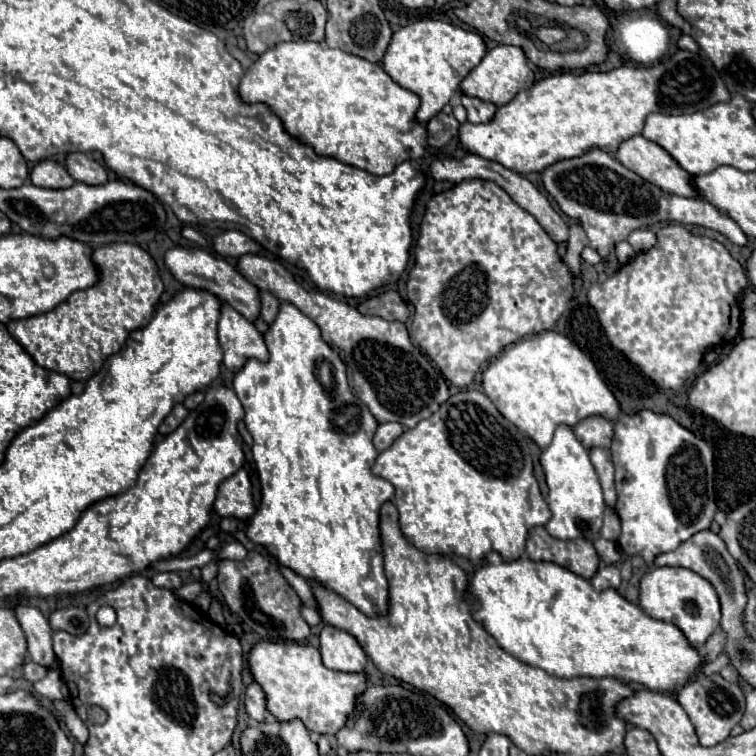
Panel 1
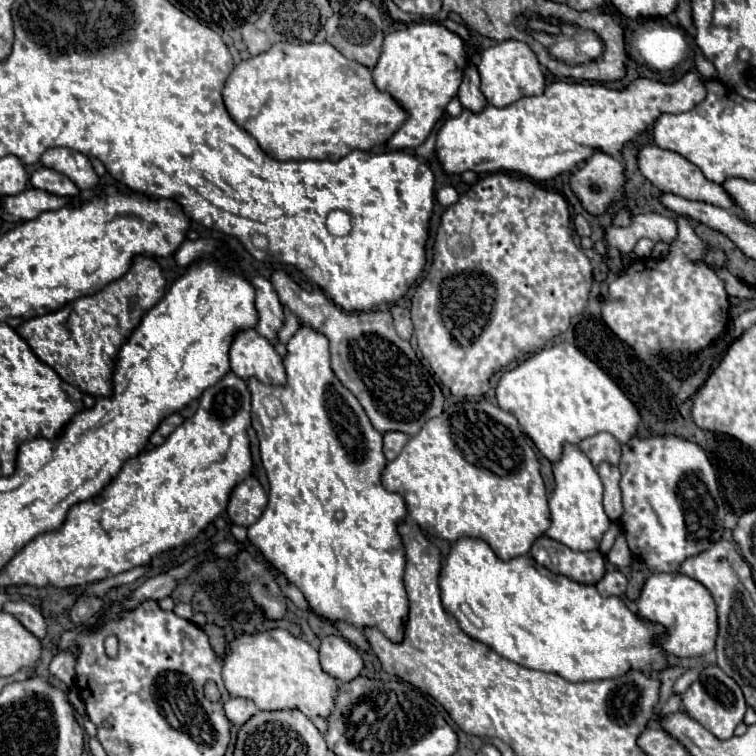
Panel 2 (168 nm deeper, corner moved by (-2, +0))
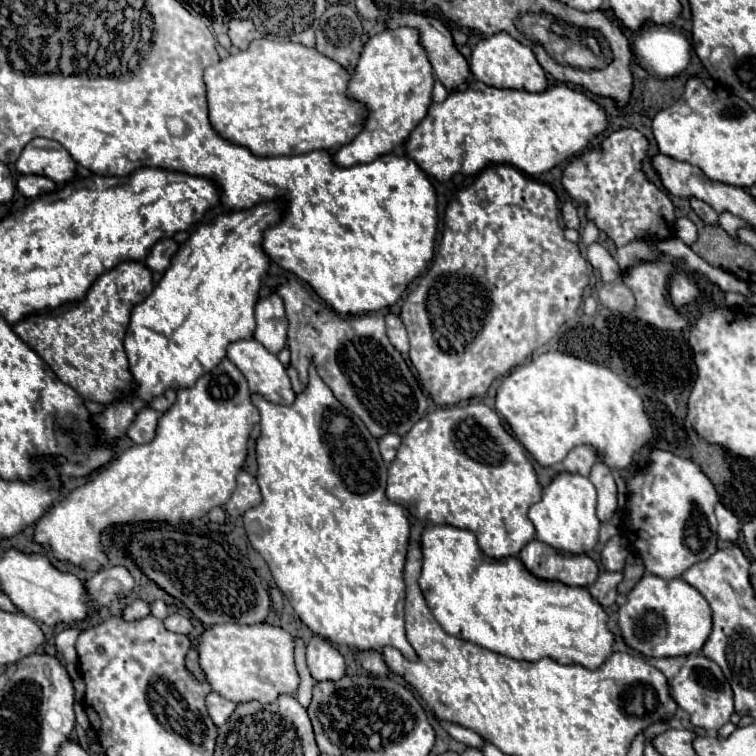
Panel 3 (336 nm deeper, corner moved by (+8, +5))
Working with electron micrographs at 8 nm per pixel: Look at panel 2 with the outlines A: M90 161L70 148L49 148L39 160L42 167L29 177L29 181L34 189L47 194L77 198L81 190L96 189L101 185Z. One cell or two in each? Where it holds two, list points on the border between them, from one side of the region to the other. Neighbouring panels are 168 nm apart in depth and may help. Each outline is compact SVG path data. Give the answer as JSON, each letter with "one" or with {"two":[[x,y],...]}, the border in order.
{"A":{"two":[[42,167],[49,167],[59,171],[80,190]]}}

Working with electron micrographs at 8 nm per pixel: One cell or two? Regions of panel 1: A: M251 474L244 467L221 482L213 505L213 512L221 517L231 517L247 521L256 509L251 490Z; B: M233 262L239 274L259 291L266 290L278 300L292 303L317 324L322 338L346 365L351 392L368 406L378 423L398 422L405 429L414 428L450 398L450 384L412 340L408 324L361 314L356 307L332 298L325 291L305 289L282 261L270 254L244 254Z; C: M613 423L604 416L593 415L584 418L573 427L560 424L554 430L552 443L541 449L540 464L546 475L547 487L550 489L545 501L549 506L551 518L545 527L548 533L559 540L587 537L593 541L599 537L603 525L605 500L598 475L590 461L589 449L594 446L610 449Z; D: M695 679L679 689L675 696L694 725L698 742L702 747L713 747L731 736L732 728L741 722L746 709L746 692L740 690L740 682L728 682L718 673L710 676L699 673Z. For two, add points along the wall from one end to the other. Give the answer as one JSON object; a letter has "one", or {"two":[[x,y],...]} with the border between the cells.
{"A":"one","B":"one","C":{"two":[[573,427],[572,430],[575,437],[588,449]]},"D":"one"}

